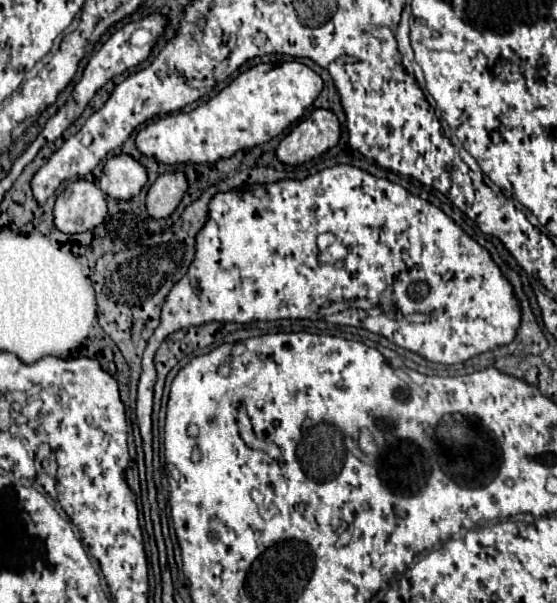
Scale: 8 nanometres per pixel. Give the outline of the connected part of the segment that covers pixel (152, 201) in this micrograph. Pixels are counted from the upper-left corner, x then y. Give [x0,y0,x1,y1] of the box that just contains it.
[146,171,188,219]

